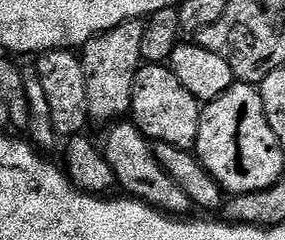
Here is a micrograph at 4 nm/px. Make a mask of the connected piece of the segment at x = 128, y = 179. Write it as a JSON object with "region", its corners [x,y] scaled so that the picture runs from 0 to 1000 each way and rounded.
{"region":[[[421,500],[372,529],[375,563],[354,575],[354,621],[368,667],[382,667],[382,700],[396,700],[396,733],[414,788],[435,813],[477,825],[488,842],[530,858],[540,875],[565,875],[604,900],[656,900],[674,888],[677,863],[663,817],[621,783],[607,733],[565,700],[544,646],[540,604],[505,575],[495,546],[456,500]]]}

